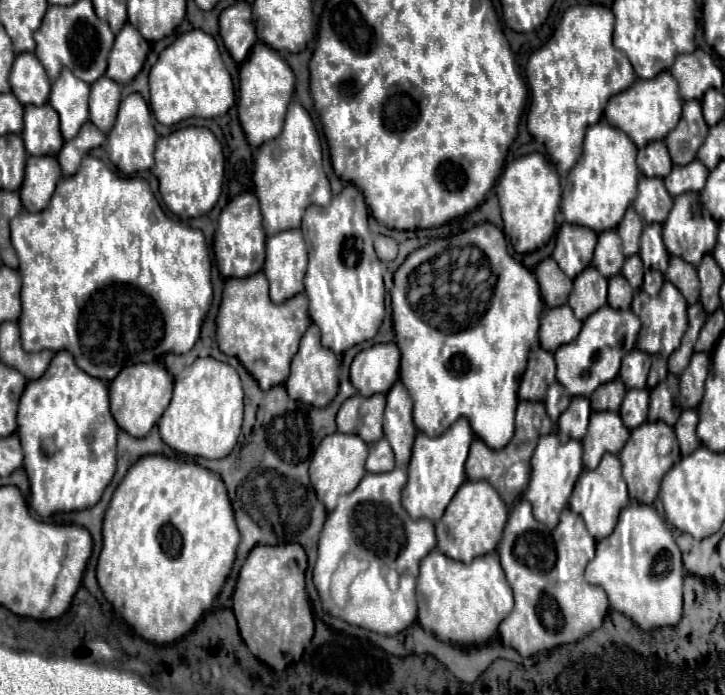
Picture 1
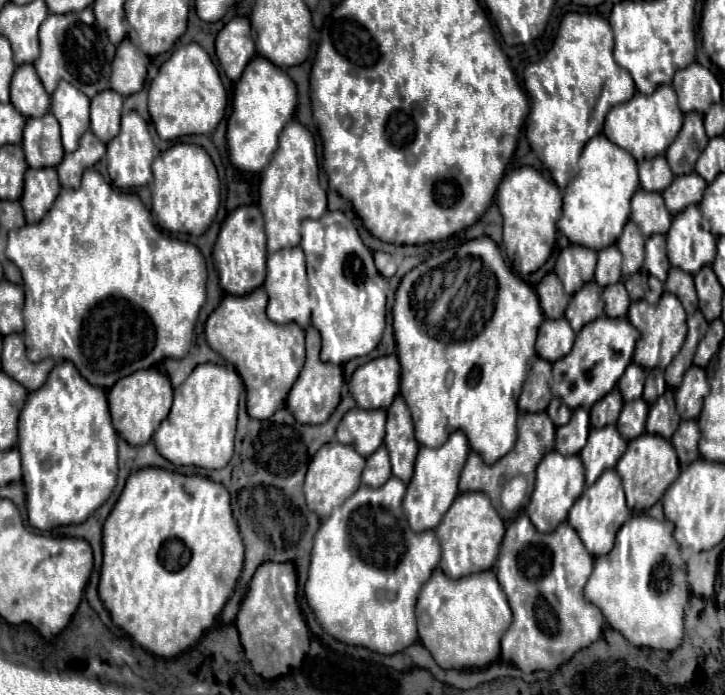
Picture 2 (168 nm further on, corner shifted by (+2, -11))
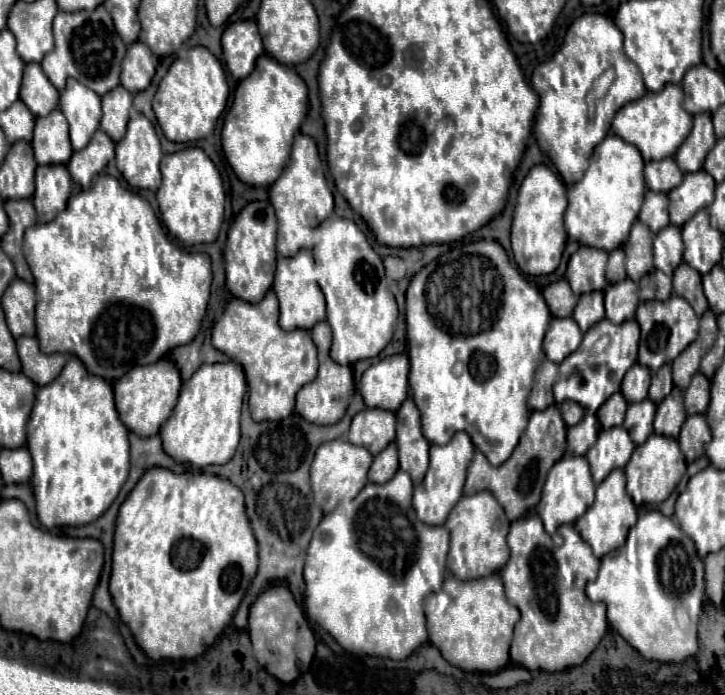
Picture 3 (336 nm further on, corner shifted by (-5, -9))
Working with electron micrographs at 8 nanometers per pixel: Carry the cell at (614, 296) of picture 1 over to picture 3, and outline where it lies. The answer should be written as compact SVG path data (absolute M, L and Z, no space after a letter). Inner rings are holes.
M630 279L610 283L604 289L604 303L606 303L606 319L612 323L622 323L634 319L638 307L638 285Z

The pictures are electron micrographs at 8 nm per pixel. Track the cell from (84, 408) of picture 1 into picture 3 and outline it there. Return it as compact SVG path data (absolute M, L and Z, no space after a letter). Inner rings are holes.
M70 357L56 381L38 387L28 421L28 451L34 461L32 489L44 527L86 525L116 499L128 477L128 429L114 407L112 385L90 375L78 357Z

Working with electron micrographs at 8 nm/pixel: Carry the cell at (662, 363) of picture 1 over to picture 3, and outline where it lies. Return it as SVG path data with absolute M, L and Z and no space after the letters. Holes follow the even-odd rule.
M663 365L652 376L652 385L650 385L648 399L652 399L654 403L660 403L662 399L671 393L673 387L671 367L670 365Z

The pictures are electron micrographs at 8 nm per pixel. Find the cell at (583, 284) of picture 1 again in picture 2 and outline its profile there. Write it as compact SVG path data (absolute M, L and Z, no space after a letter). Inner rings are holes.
M591 281L571 297L569 307L565 311L565 319L571 323L573 331L577 333L585 323L591 323L597 317L603 317L601 287L595 281Z

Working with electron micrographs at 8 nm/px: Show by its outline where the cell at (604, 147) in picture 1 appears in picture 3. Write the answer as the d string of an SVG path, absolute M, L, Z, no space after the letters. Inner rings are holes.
M608 135L596 145L584 177L568 187L568 209L564 213L568 237L576 239L580 245L592 245L604 251L622 247L638 219L644 193L644 159L640 157L640 151L626 141L620 141L620 137Z

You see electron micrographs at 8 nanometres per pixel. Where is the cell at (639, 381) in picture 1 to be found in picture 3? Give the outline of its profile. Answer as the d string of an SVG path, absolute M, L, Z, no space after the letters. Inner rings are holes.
M640 363L632 365L632 369L628 369L622 381L622 393L626 401L628 403L644 401L644 397L648 397L648 387L650 387L650 369Z

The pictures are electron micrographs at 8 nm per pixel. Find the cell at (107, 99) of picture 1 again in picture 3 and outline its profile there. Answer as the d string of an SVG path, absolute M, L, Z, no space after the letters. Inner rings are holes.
M122 85L108 91L102 97L102 121L100 129L112 137L112 141L120 141L126 133L126 123L132 107L132 93L128 93Z

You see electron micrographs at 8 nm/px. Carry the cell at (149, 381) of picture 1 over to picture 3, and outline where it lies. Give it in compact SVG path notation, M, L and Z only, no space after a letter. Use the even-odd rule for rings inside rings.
M160 359L160 361L156 361L156 365L144 365L144 367L130 369L120 381L114 383L116 409L118 409L120 419L138 437L158 435L162 423L170 417L170 413L178 401L180 385L182 385L180 373L170 359Z

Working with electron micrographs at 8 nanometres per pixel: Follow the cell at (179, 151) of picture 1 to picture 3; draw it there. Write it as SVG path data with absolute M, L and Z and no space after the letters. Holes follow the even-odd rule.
M188 147L164 155L160 163L162 185L156 193L160 219L169 235L182 245L212 243L224 219L224 187L216 165L200 147Z

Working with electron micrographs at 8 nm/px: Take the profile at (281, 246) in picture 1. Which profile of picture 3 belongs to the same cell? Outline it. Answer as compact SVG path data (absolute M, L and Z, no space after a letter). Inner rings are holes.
M300 249L292 257L278 255L276 259L276 279L272 285L280 301L280 327L282 329L312 329L318 321L326 319L324 295L314 277L314 261L310 249Z

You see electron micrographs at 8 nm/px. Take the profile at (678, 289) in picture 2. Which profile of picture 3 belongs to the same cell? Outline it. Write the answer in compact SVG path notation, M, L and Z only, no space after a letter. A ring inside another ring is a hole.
M680 263L674 271L672 281L674 281L674 293L684 297L700 317L708 309L708 303L702 291L702 275L696 269L692 269L688 263Z

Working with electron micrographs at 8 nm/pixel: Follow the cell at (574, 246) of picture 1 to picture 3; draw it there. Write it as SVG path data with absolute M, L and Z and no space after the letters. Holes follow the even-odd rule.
M580 247L568 261L566 279L580 297L582 293L588 293L592 289L604 289L604 265L608 261L608 253L594 247Z

